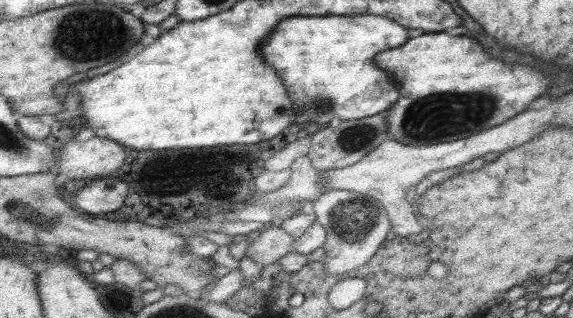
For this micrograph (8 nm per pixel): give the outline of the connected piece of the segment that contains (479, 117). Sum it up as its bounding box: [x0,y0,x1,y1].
[372,32,549,145]

